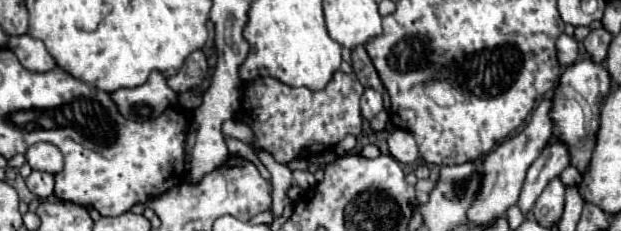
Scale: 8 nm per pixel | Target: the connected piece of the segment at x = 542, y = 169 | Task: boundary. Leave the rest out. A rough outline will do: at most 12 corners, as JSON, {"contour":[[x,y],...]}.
{"contour":[[550,142],[528,168],[518,206],[526,214],[546,184],[570,164],[568,146]]}

